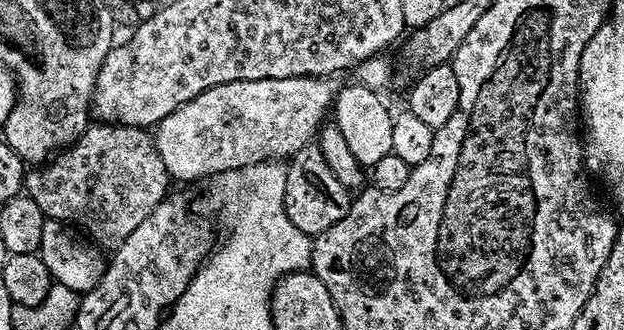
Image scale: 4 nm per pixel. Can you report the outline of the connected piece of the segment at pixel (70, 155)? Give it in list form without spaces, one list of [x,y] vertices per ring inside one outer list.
[[[100,122],[89,125],[77,142],[59,151],[51,160],[29,169],[26,194],[42,208],[45,219],[79,228],[97,247],[111,252],[120,247],[122,240],[126,240],[154,208],[158,208],[162,199],[169,197],[168,182],[170,175],[166,164],[162,164],[162,156],[158,156],[156,139],[145,127]]]

